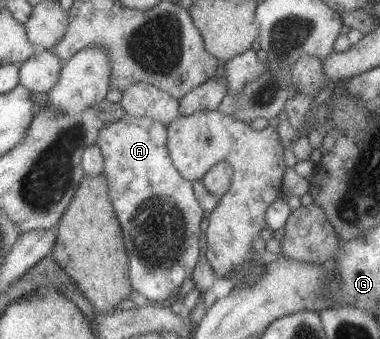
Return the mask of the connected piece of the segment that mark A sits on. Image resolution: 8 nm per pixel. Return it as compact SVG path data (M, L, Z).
M125 114L114 123L99 130L95 145L104 159L103 175L108 183L108 198L121 223L124 248L128 261L128 276L133 290L148 300L160 303L177 294L181 283L190 280L202 252L203 228L206 213L193 196L191 182L183 179L166 150L166 125L148 117Z

